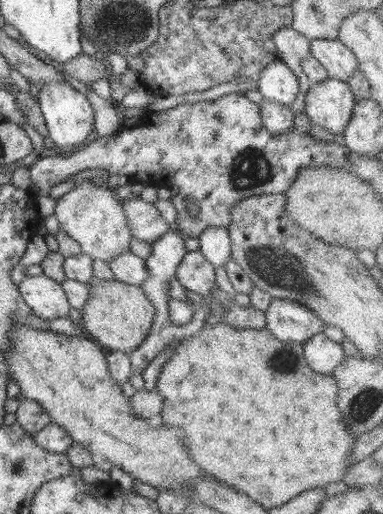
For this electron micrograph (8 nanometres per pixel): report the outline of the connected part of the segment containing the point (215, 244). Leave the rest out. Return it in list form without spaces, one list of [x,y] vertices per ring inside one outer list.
[[[207,227],[198,237],[199,250],[215,267],[223,267],[231,259],[231,241],[226,227]]]

